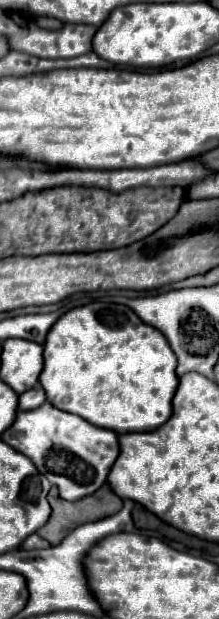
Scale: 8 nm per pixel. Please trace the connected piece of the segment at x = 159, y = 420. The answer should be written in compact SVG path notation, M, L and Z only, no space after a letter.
M92 302L68 310L48 332L44 346L44 370L40 384L52 406L76 414L94 426L112 432L142 432L162 426L172 414L172 398L178 386L176 356L164 334L144 324L128 306Z

